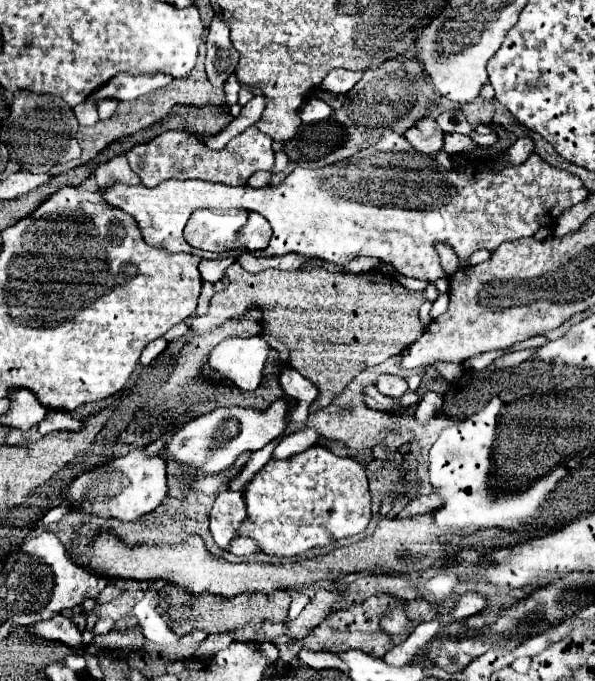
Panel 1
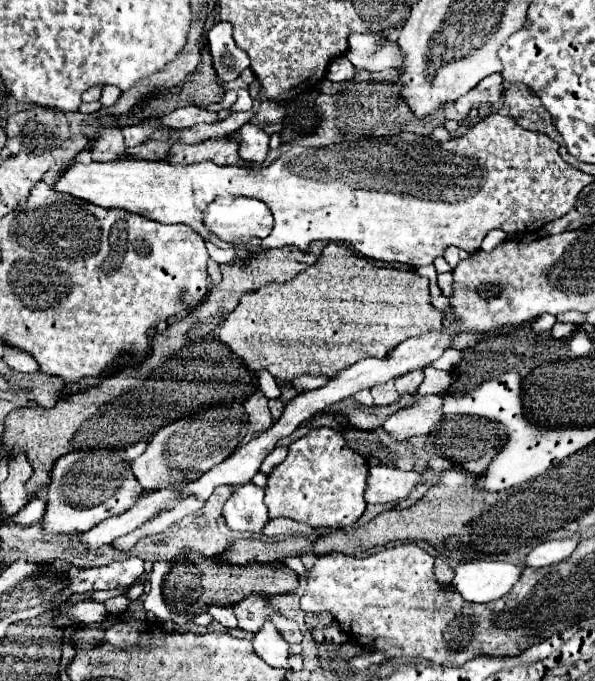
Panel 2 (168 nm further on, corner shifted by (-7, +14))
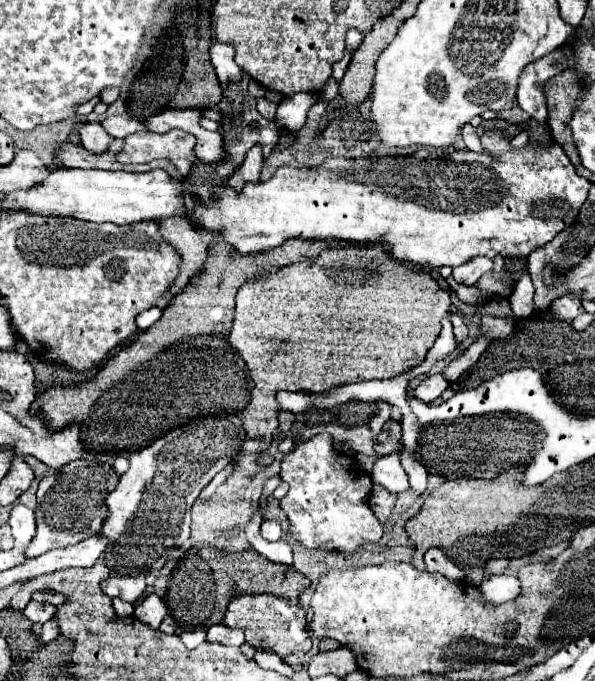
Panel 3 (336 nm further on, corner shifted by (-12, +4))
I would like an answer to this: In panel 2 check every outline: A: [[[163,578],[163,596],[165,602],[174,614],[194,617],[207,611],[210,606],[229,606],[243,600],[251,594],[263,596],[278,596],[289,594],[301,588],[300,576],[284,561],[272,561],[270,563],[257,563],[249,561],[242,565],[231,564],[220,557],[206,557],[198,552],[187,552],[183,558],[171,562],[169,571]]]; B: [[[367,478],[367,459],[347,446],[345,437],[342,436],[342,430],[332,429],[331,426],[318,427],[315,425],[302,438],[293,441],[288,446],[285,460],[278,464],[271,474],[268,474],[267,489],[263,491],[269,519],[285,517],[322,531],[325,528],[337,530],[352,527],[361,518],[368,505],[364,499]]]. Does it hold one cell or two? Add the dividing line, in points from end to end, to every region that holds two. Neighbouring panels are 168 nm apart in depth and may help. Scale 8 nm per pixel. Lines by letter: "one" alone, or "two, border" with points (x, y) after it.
A: one
B: one

